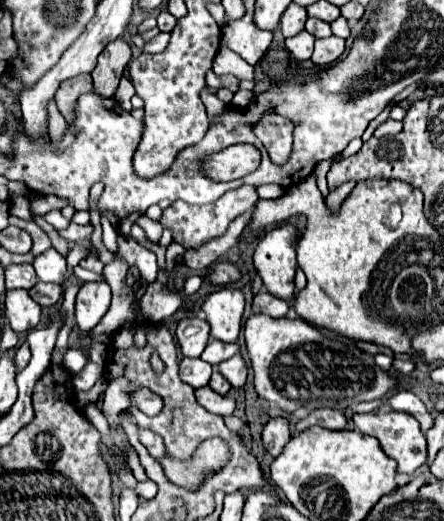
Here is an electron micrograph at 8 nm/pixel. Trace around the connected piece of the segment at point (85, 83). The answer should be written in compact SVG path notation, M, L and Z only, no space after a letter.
M80 74L76 78L70 78L70 80L62 82L62 86L58 88L56 104L68 124L74 122L74 110L76 110L78 98L88 92L94 92L94 82L92 82L90 74Z

